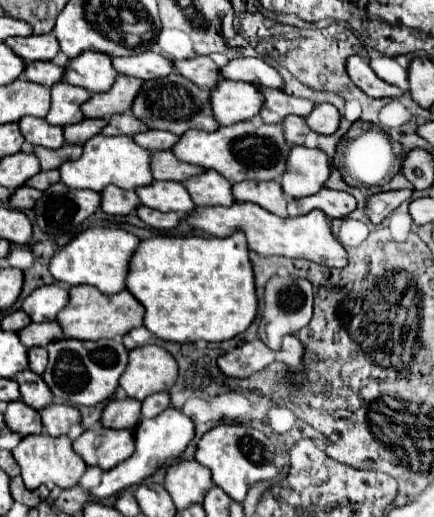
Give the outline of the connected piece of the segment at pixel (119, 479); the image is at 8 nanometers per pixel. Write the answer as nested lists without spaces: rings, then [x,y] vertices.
[[[167,408],[165,412],[161,412],[155,418],[143,418],[135,430],[135,452],[133,456],[129,456],[127,460],[123,460],[121,464],[117,464],[113,470],[103,472],[101,484],[97,488],[93,488],[93,496],[97,500],[103,500],[107,496],[119,494],[135,484],[139,484],[141,480],[149,478],[157,468],[161,468],[167,460],[171,458],[179,458],[179,454],[187,448],[187,444],[193,440],[195,430],[193,430],[193,420],[189,416],[185,416],[181,410],[177,408]]]

